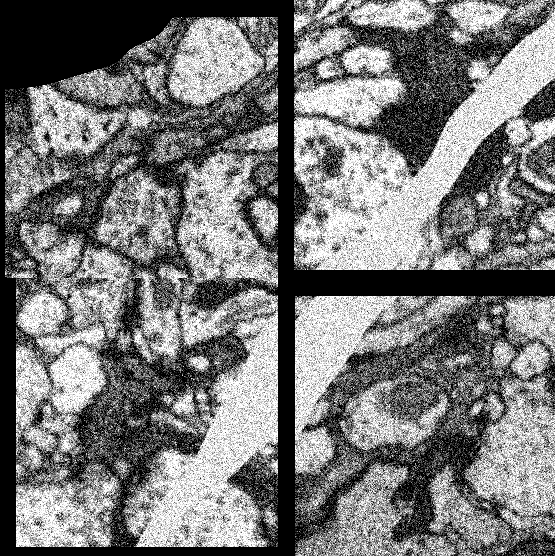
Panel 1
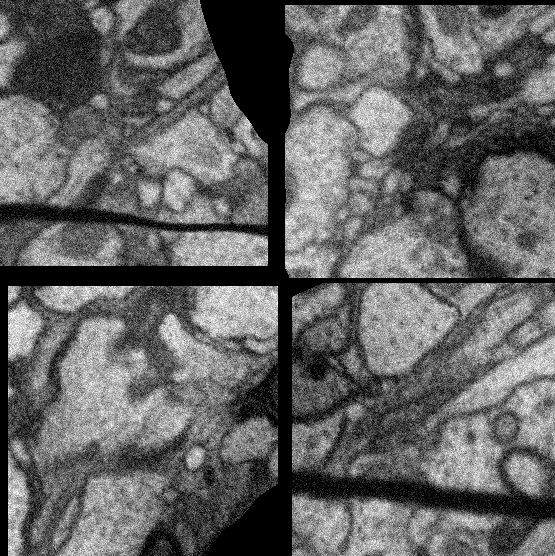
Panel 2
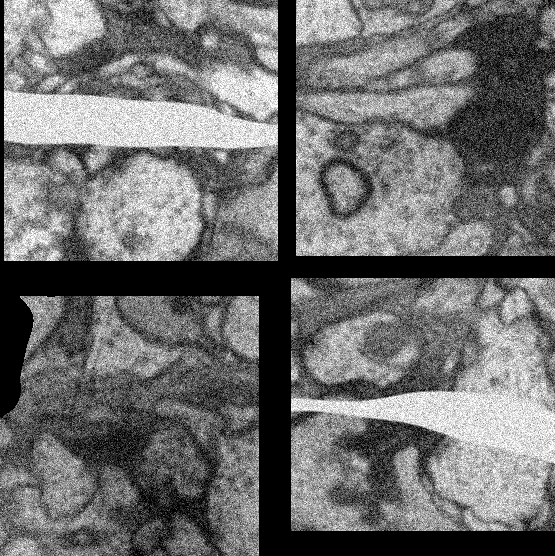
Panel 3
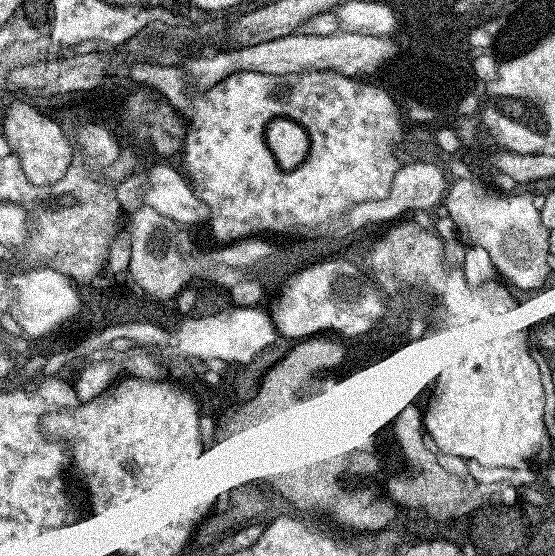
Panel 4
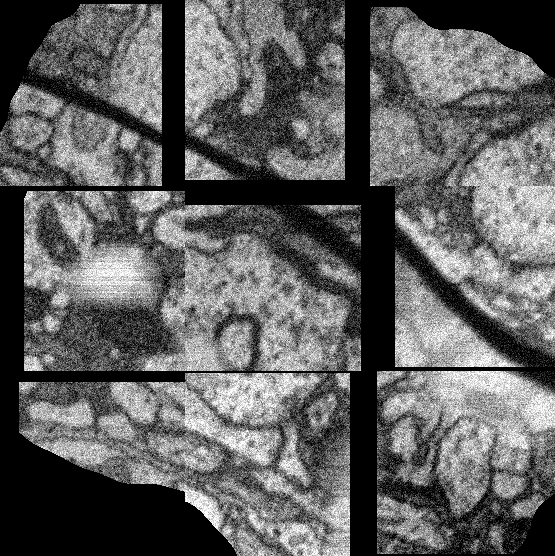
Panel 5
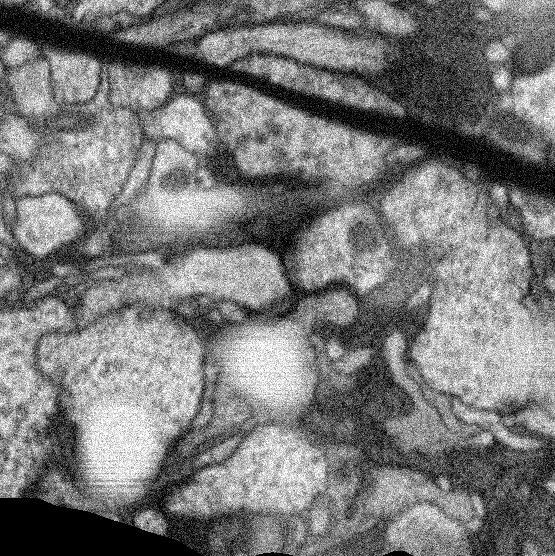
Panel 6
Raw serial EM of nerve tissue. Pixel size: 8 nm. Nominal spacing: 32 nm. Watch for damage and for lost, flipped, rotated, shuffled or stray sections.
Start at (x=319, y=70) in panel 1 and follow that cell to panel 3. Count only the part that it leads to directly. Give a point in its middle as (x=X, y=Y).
(x=403, y=78)

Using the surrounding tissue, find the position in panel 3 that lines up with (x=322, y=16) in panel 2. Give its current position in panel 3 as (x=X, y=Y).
(x=55, y=518)

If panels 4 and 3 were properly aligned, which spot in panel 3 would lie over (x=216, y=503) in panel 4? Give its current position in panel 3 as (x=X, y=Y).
(x=199, y=246)

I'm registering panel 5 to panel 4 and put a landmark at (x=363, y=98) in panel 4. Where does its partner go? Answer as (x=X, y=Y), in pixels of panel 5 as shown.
(x=182, y=325)

